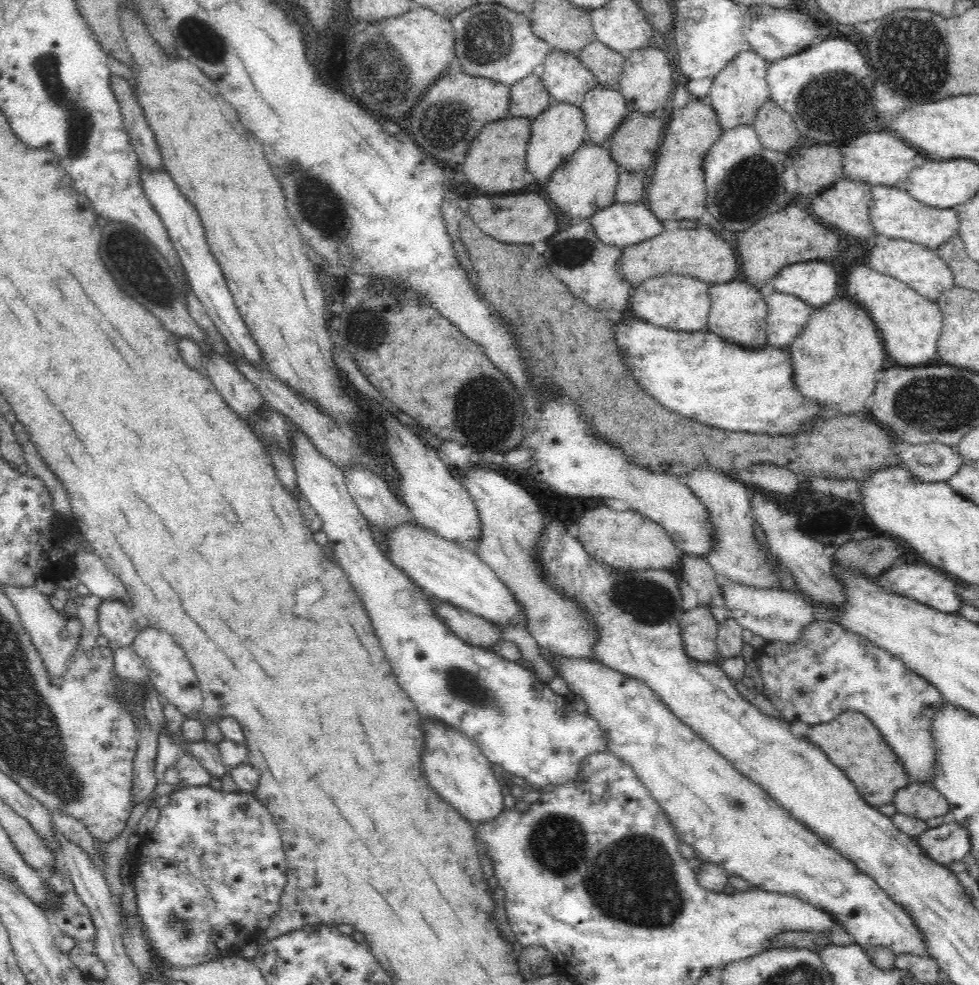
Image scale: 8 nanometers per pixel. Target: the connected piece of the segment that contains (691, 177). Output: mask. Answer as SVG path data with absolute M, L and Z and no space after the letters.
M694 98L673 116L668 124L656 158L656 167L648 185L645 201L658 220L695 220L707 211L703 164L708 149L723 133L712 105Z

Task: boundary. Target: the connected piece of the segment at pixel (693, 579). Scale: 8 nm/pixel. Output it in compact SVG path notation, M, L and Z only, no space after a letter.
M686 556L688 558L682 558L681 578L697 594L700 605L710 606L714 596L722 595L721 586L715 579L715 572L705 558Z

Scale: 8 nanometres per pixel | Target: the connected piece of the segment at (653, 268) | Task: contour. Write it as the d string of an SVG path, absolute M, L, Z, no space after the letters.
M699 225L695 229L680 228L674 232L663 230L654 238L624 247L618 263L621 276L629 282L631 292L644 280L670 272L696 278L710 285L734 281L738 274L736 250L730 246L730 242L720 237L718 230L709 225Z

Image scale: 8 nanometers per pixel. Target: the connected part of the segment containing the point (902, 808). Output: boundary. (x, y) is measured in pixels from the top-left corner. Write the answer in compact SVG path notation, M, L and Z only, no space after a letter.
M910 783L894 794L892 803L897 814L912 816L922 821L943 815L948 817L950 810L948 801L931 783Z

